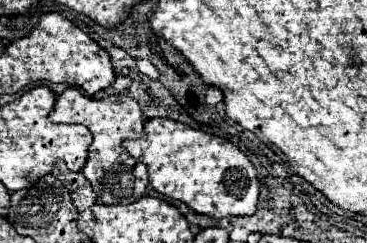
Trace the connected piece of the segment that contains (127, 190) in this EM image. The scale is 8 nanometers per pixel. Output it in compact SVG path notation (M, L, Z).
M70 87L58 97L56 107L50 113L50 121L52 123L82 123L94 135L94 141L88 151L86 167L82 169L84 175L82 173L64 173L58 177L68 187L78 211L90 209L96 203L96 195L102 205L130 205L146 195L146 187L148 187L146 165L136 161L134 157L128 155L128 151L122 149L124 139L142 139L142 135L144 135L142 111L132 97L114 95L114 97L104 97L100 101L96 101L96 99L82 95L78 89Z

